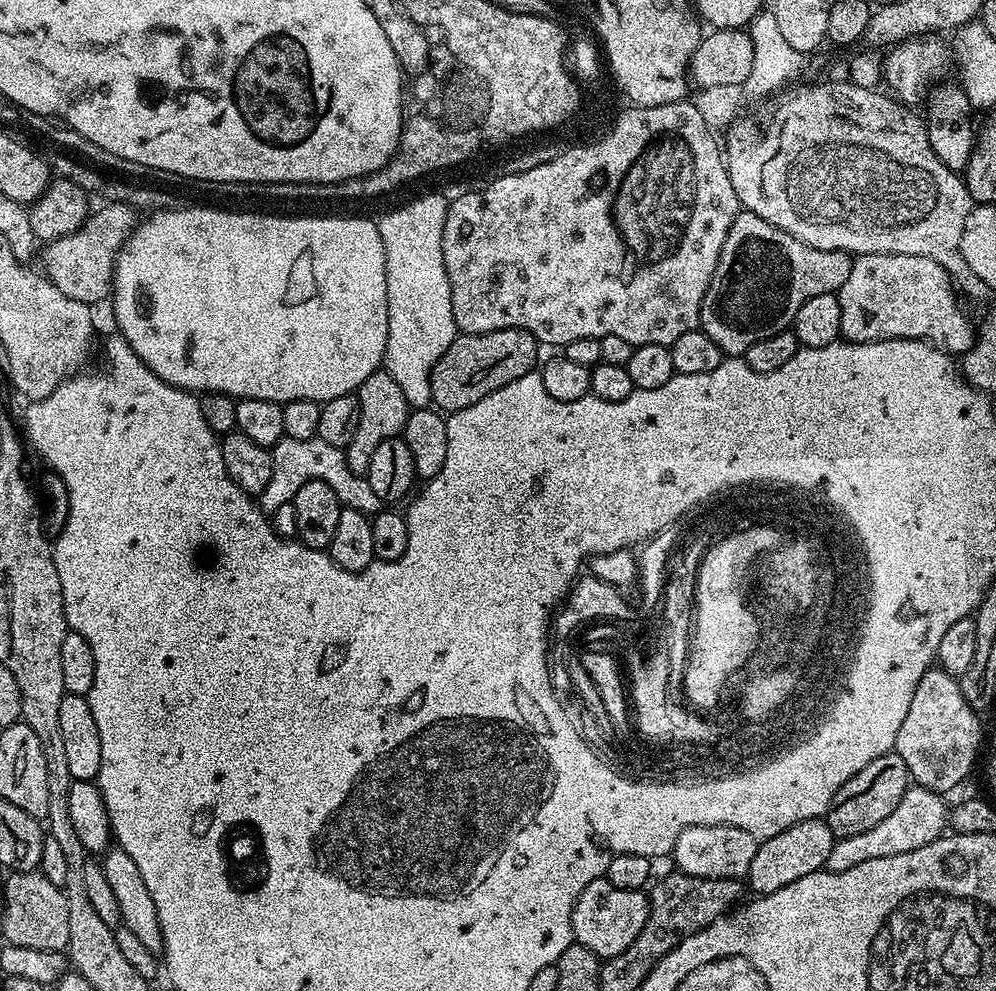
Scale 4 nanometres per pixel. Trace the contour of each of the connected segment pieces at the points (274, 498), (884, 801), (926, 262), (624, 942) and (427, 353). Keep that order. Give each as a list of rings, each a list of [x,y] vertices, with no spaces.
[[[285,436],[283,440],[270,449],[272,453],[272,469],[270,470],[270,482],[266,482],[266,490],[258,497],[258,504],[265,513],[271,514],[278,510],[278,506],[292,503],[294,494],[306,486],[311,480],[326,482],[338,494],[341,505],[345,508],[353,508],[365,514],[375,514],[381,511],[382,501],[374,490],[370,490],[370,482],[361,473],[350,470],[348,458],[343,448],[330,446],[330,442],[321,440],[299,440]]]
[[[893,750],[874,758],[870,766],[862,766],[862,770],[858,770],[858,774],[847,780],[838,790],[838,794],[834,794],[826,813],[832,835],[839,838],[850,834],[863,834],[865,830],[878,826],[882,818],[894,814],[894,806],[902,802],[902,794],[906,794],[909,786],[906,762],[902,762],[897,752]]]
[[[902,254],[857,255],[838,295],[842,306],[840,335],[849,344],[924,340],[934,342],[949,354],[963,354],[974,343],[974,324],[968,321],[960,305],[961,297],[952,277],[930,258]]]
[[[606,878],[590,882],[578,894],[572,911],[572,938],[586,946],[595,956],[607,958],[622,954],[642,934],[642,926],[648,921],[648,896],[643,891],[618,890]]]
[[[432,192],[386,213],[378,220],[386,254],[388,299],[388,333],[382,368],[390,374],[390,378],[394,378],[394,382],[398,382],[412,410],[432,404],[430,374],[438,358],[446,354],[458,335],[450,302],[450,280],[446,278],[442,258],[442,234],[449,203],[449,197]]]

